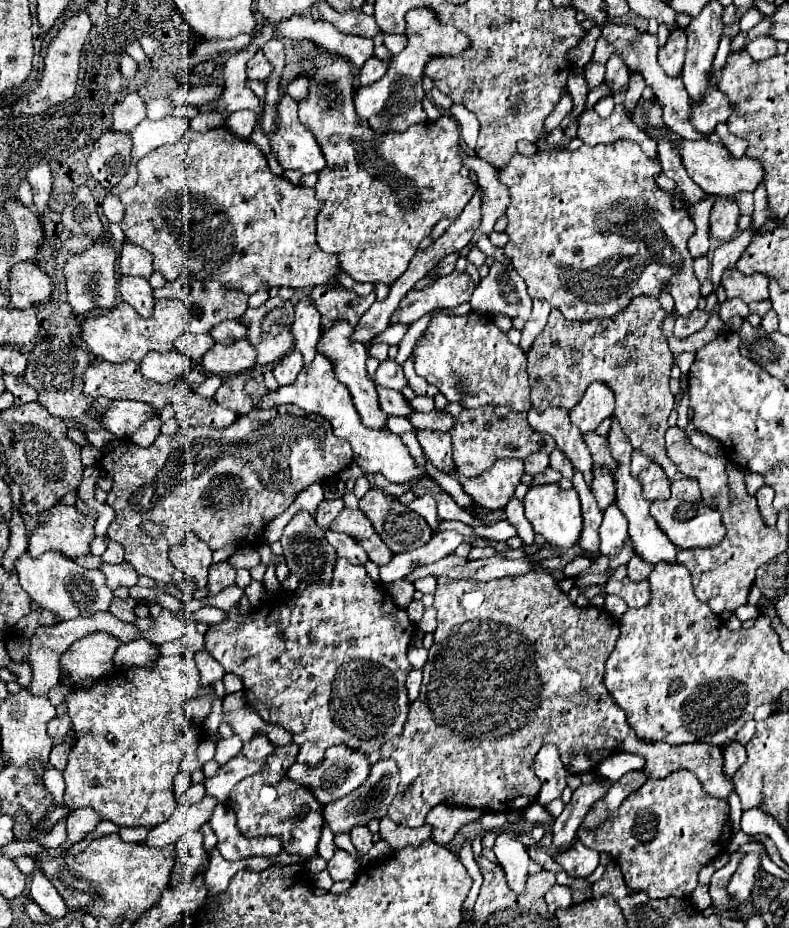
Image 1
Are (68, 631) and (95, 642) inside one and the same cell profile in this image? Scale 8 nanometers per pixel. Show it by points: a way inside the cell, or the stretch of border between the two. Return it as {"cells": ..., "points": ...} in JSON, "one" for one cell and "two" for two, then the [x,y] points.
{"cells":"two","points":[[59,682],[60,656],[77,639],[81,639],[85,635],[96,631],[104,631],[115,636],[121,643]]}

